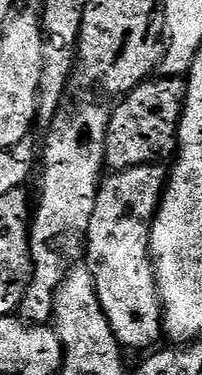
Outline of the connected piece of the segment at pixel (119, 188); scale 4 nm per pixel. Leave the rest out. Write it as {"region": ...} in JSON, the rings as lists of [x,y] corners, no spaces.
{"region":[[[162,164],[137,166],[103,177],[84,239],[84,262],[96,284],[100,308],[108,316],[118,345],[127,351],[149,351],[164,338],[162,297],[150,256],[150,229],[167,185],[168,170]]]}

